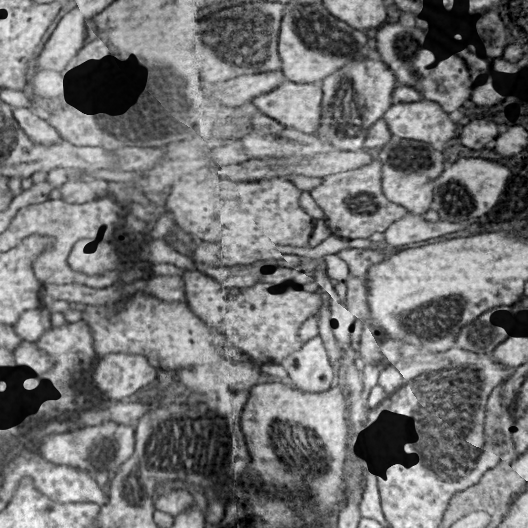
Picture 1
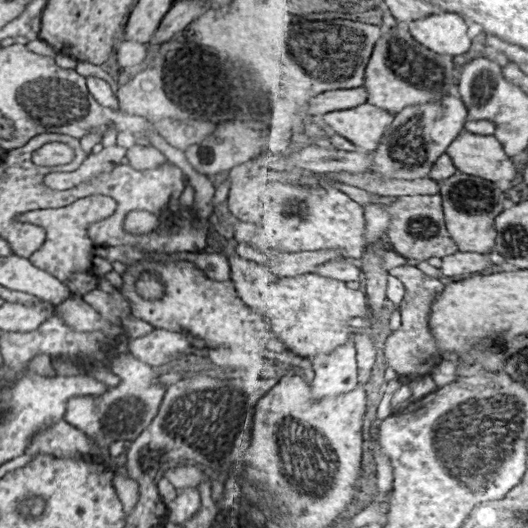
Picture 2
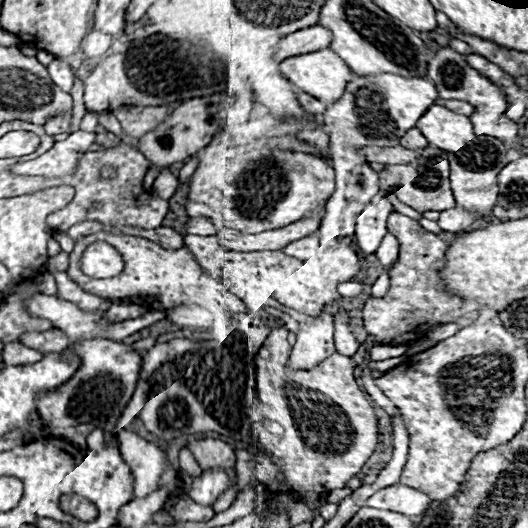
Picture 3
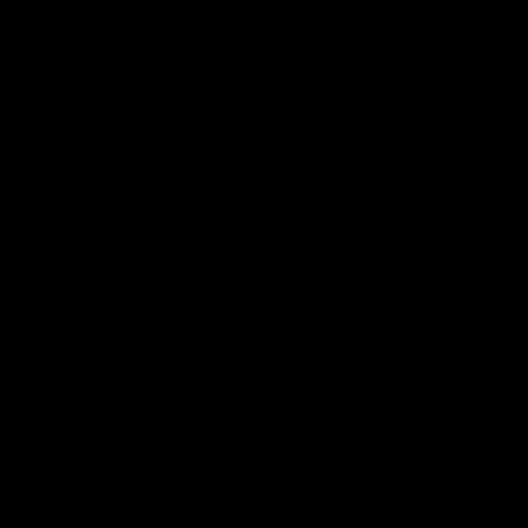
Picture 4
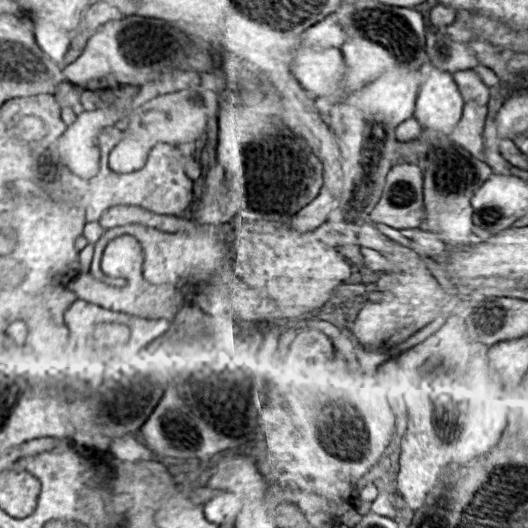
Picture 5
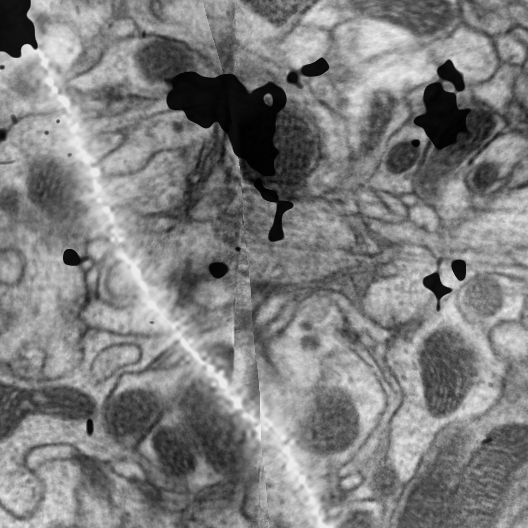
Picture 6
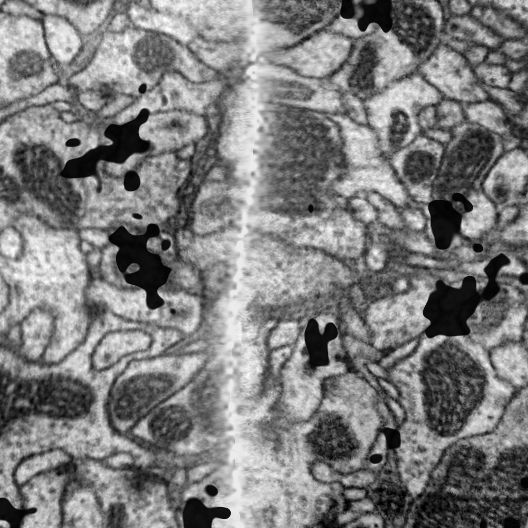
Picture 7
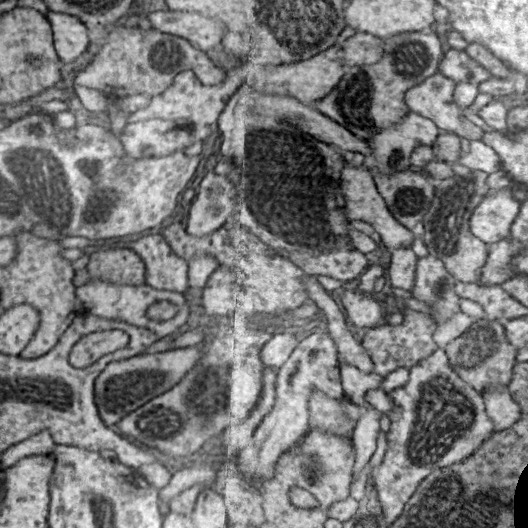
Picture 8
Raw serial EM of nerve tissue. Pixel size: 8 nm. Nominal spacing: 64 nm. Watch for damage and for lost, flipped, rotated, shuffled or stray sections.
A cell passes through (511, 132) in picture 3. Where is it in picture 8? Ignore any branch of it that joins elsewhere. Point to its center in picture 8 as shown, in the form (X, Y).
(435, 99)

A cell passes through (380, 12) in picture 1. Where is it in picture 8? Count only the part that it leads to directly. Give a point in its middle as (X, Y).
(382, 12)

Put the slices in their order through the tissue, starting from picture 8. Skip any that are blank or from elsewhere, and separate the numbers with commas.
8, 7, 6, 5, 3, 2, 1

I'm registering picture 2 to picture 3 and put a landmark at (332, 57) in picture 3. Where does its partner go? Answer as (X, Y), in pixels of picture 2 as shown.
(373, 109)

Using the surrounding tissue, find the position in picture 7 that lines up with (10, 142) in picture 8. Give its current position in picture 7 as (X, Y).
(8, 138)

